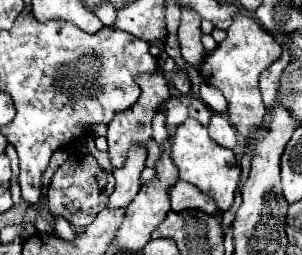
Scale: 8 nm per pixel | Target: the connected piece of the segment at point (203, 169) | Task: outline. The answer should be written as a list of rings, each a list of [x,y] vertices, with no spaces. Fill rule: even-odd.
[[[184,121],[182,125],[178,125],[178,129],[172,137],[170,149],[172,149],[170,151],[172,161],[178,167],[180,179],[196,185],[202,193],[210,195],[216,201],[220,211],[230,209],[230,205],[234,201],[234,191],[240,181],[240,165],[238,165],[234,153],[230,149],[218,147],[216,141],[210,139],[208,129],[204,125],[198,125],[198,121]]]

